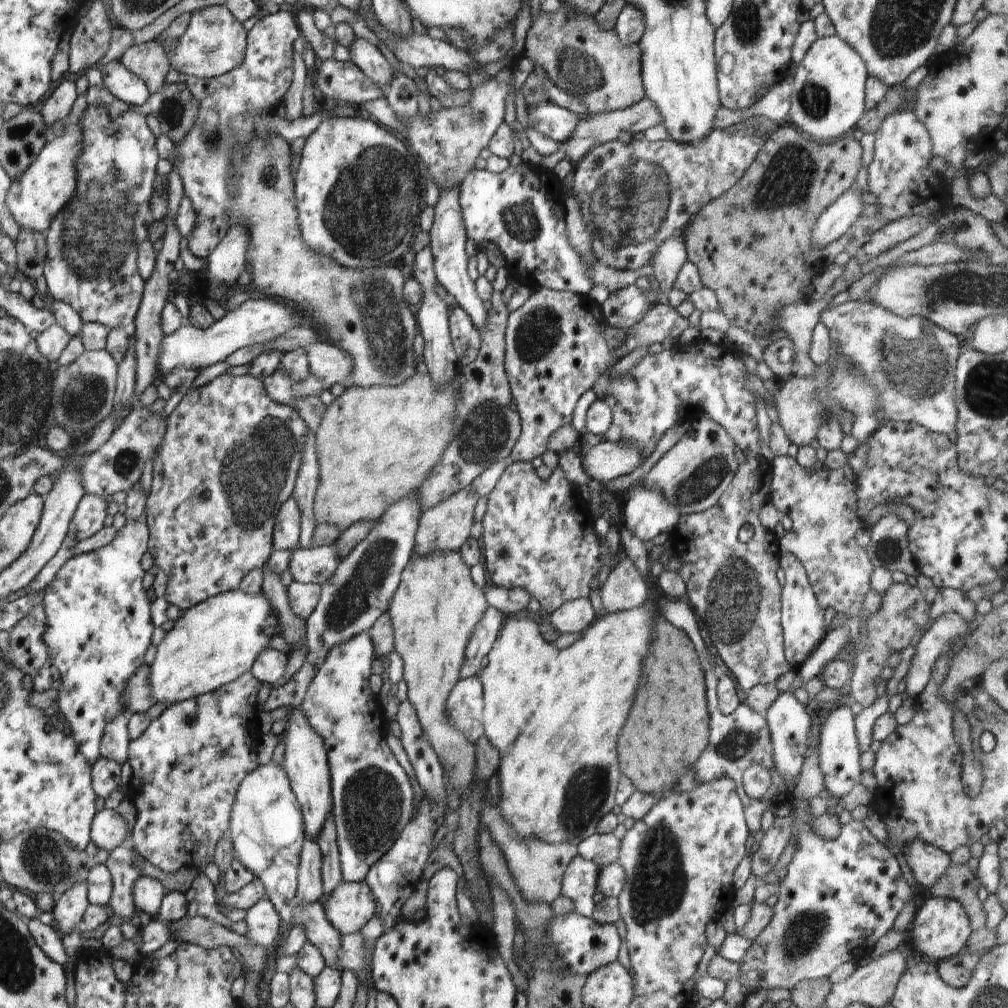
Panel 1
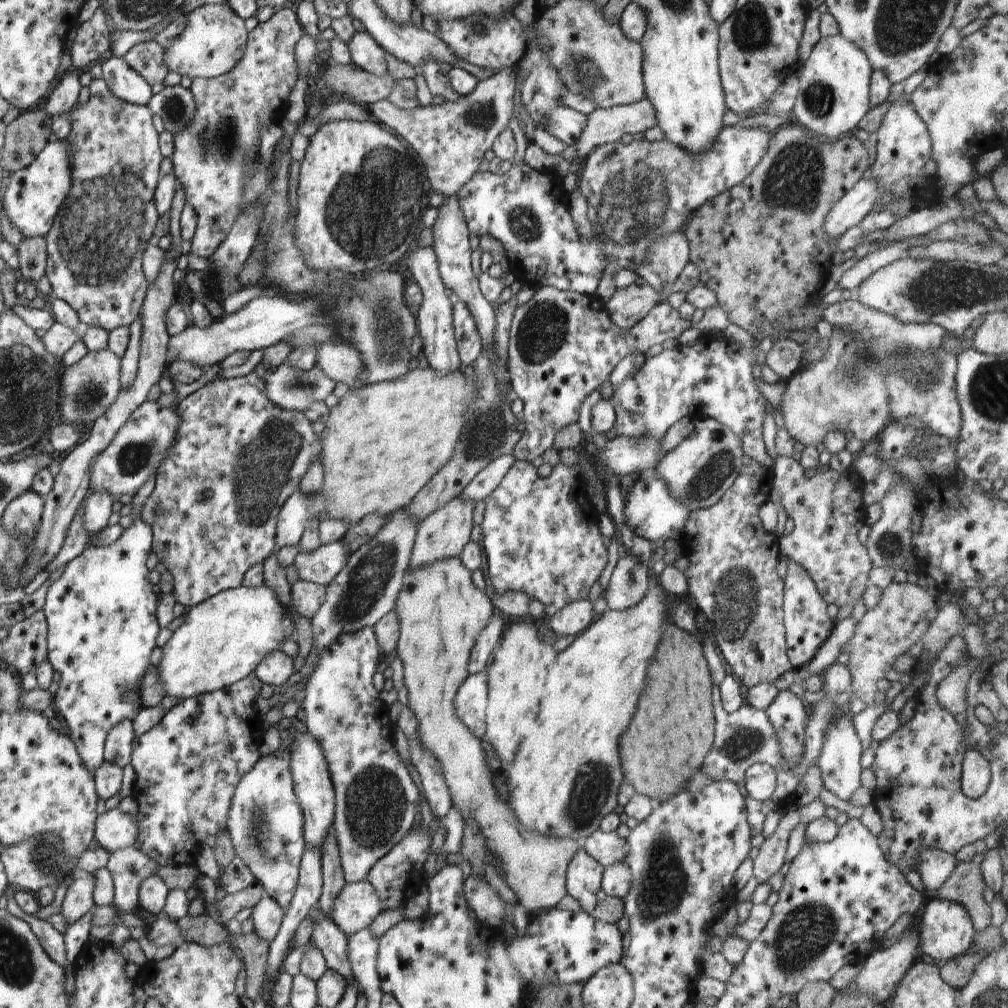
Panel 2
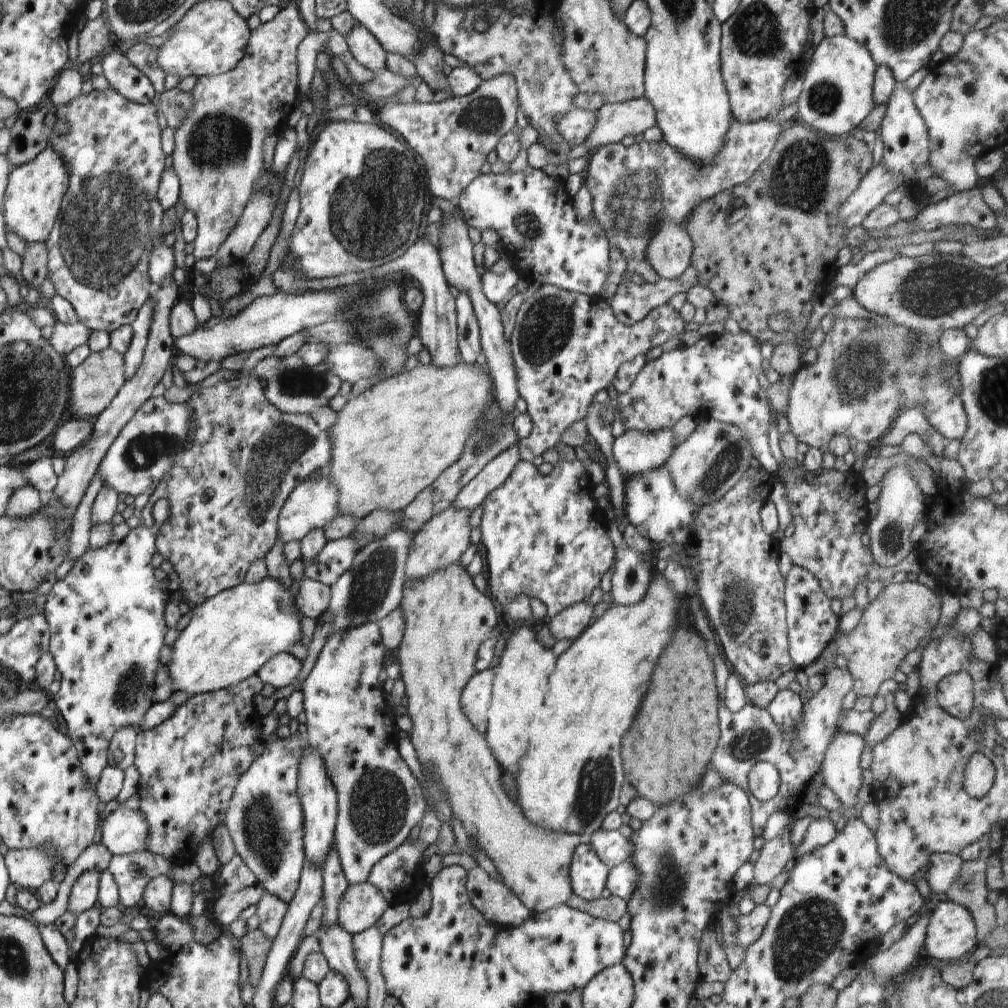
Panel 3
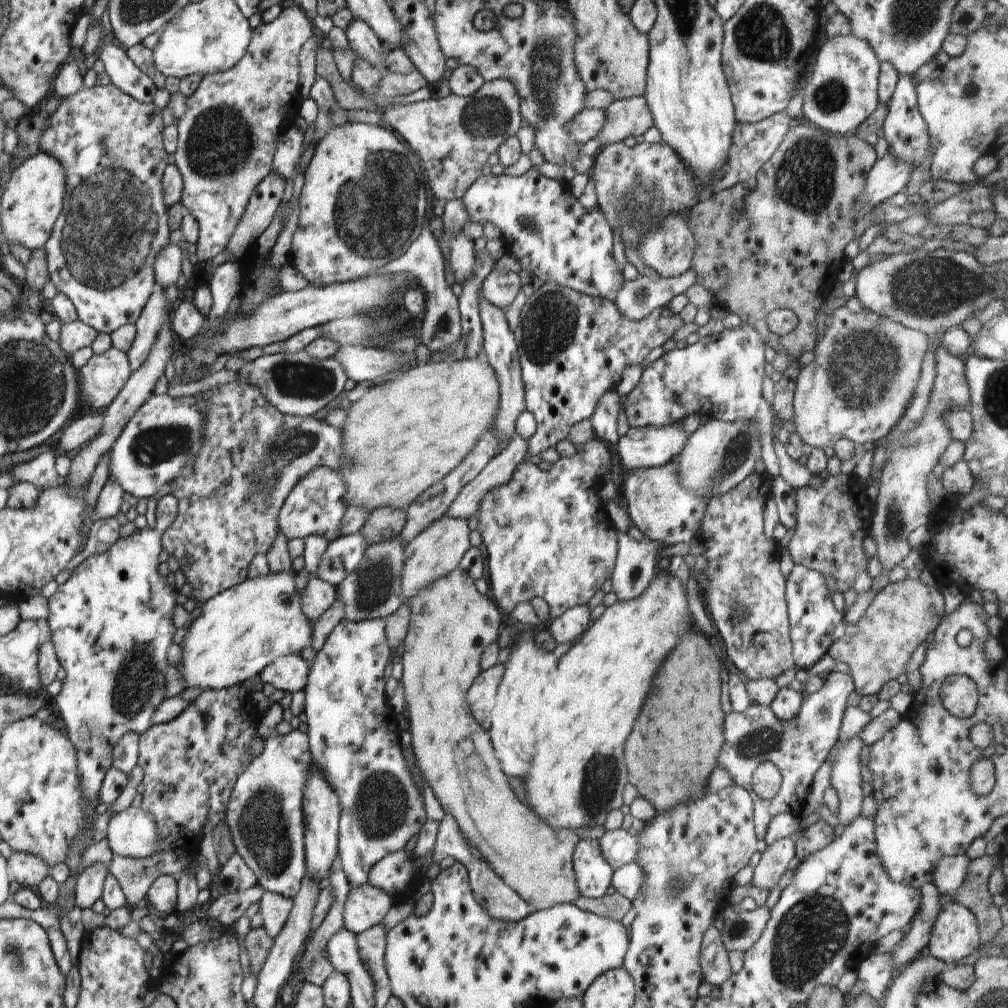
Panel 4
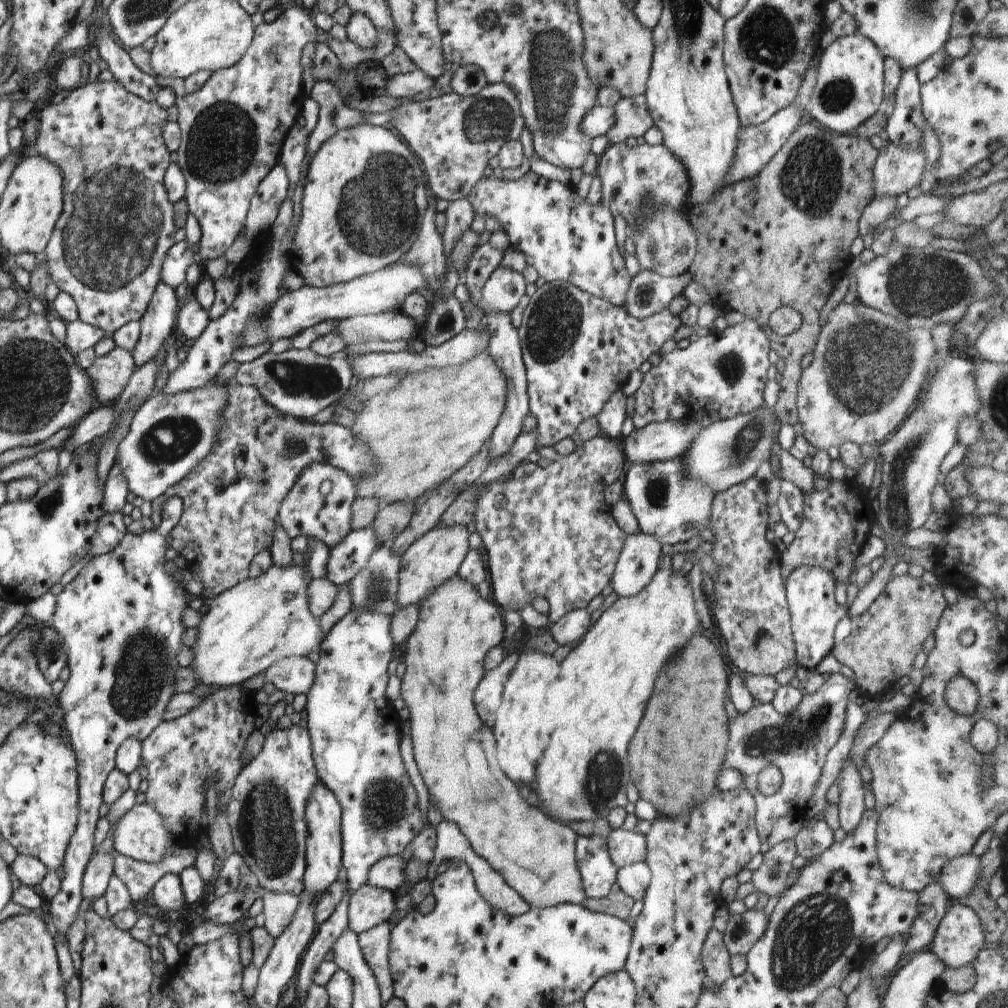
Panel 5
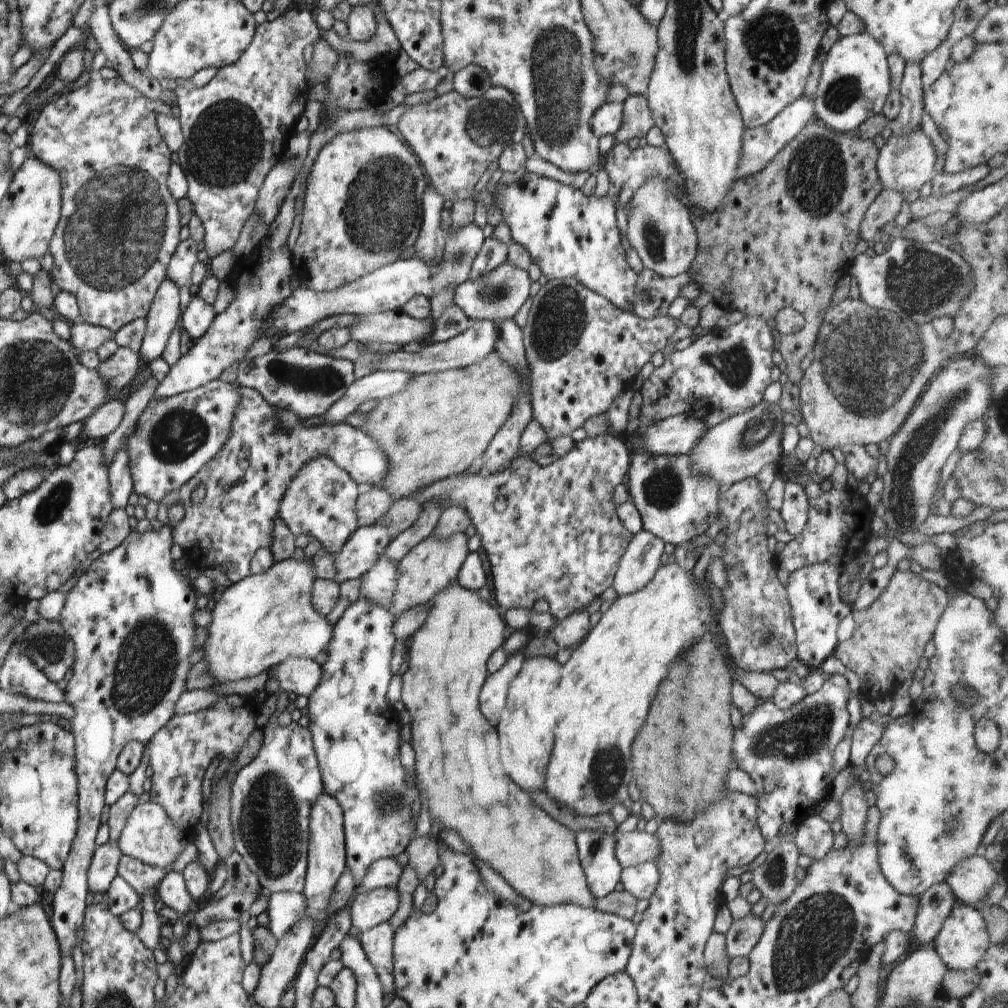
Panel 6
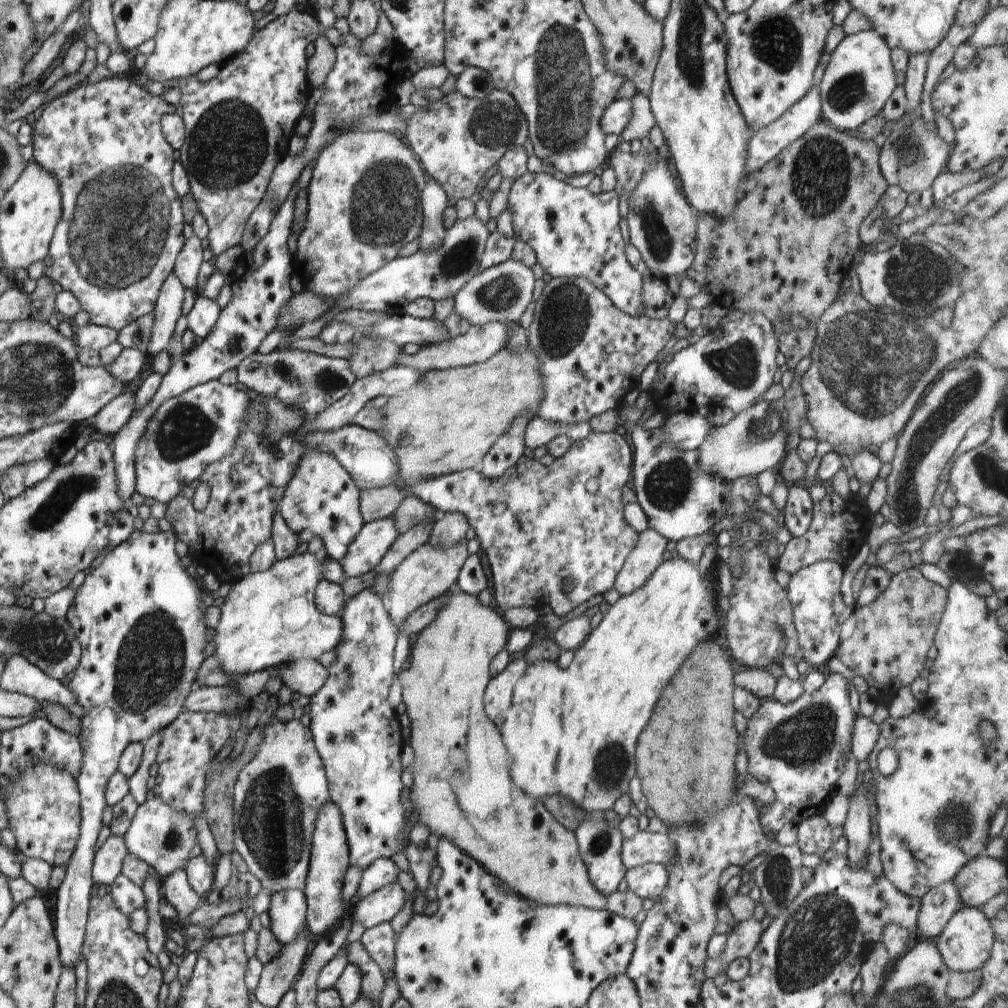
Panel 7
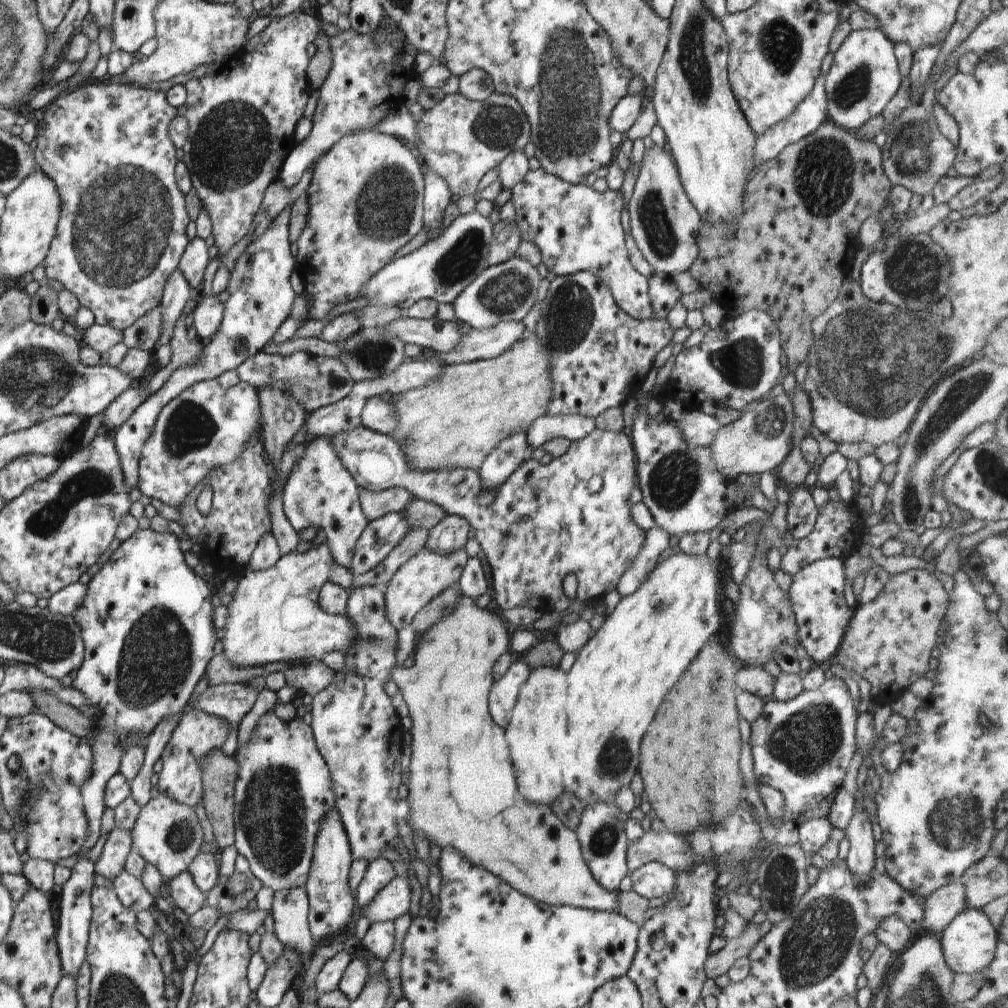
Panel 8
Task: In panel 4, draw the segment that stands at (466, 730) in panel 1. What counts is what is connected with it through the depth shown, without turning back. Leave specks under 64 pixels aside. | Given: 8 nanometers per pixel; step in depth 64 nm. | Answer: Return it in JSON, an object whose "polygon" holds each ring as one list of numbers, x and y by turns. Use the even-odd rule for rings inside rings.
{"polygon":[[504,663,496,664,488,670,481,671,474,684,466,692,466,704,474,716,474,720,482,728,490,728,490,712,496,704,498,684,504,674]]}

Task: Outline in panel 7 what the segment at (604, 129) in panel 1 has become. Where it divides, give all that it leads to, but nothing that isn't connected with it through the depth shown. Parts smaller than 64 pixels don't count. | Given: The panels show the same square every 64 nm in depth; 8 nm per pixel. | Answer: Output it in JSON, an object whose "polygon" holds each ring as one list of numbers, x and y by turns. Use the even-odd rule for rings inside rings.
{"polygon":[[637,92,630,98,630,102,632,102,632,116,628,120,628,126,619,137,620,140,629,143,634,139,648,138,650,131,656,125,647,96]]}

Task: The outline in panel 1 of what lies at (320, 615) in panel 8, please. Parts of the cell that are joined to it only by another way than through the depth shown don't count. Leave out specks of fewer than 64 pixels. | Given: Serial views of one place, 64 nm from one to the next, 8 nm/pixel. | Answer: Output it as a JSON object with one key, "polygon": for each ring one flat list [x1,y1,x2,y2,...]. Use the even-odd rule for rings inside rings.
{"polygon":[[242,590,226,591,199,602,196,606,182,612,174,628,166,632,163,641,156,646,156,656,148,665,148,682,154,704,161,702,167,707,177,702,218,691,219,688,236,680,244,672,250,671,258,654,268,648,272,635,280,633,280,622,272,610,268,598,262,594,244,594]]}

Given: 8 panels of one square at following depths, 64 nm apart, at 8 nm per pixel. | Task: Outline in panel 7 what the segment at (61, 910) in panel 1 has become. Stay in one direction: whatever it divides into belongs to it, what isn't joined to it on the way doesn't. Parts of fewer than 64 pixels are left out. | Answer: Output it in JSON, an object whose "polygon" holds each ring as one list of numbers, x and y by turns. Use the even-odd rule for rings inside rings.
{"polygon":[[110,835,96,853,93,861,93,886,112,886,122,872,128,850,124,835]]}

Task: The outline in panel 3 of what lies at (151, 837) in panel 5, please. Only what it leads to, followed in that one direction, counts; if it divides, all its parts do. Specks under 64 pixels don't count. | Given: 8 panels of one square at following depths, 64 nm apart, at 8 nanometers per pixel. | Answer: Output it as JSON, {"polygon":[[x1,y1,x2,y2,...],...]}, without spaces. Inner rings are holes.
{"polygon":[[120,805,102,822,102,844,114,855,130,855,148,851,148,822,140,810]]}

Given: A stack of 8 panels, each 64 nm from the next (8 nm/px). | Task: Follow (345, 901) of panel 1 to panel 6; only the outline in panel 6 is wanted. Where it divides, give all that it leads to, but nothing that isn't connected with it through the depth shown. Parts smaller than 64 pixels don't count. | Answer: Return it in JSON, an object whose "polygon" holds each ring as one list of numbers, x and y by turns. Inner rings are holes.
{"polygon":[[395,886,358,890,349,905,352,926,363,933,380,923,388,922,398,910,399,902,400,894]]}

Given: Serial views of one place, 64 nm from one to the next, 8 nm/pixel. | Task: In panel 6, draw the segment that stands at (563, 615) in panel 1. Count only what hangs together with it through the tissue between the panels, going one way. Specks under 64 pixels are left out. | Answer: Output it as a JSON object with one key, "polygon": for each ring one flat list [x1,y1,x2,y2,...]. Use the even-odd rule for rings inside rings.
{"polygon":[[587,610,576,611,559,621,550,632,559,648,577,647,590,632]]}

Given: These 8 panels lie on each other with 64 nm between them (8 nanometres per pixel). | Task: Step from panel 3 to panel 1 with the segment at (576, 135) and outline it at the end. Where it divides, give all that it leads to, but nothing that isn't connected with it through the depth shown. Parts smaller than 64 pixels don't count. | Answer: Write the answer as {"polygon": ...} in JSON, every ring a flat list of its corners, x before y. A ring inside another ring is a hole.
{"polygon":[[548,101,536,106,526,106,526,109,530,128,558,143,566,142,580,122,574,112]]}

